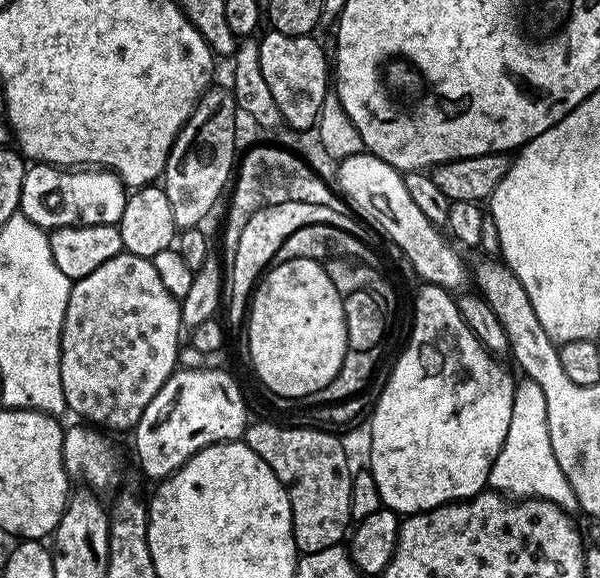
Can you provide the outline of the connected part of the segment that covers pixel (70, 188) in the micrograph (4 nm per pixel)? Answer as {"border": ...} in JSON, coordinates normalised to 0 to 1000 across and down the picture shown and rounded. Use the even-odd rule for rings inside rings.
{"border":[[[53,282],[45,291],[42,308],[35,315],[32,365],[38,369],[42,377],[48,377],[48,384],[55,384],[75,398],[113,394],[115,391],[197,389],[202,370],[208,370],[208,349],[213,337],[212,320],[202,315],[202,308],[192,298],[180,298],[168,291],[100,294],[90,284]]]}

